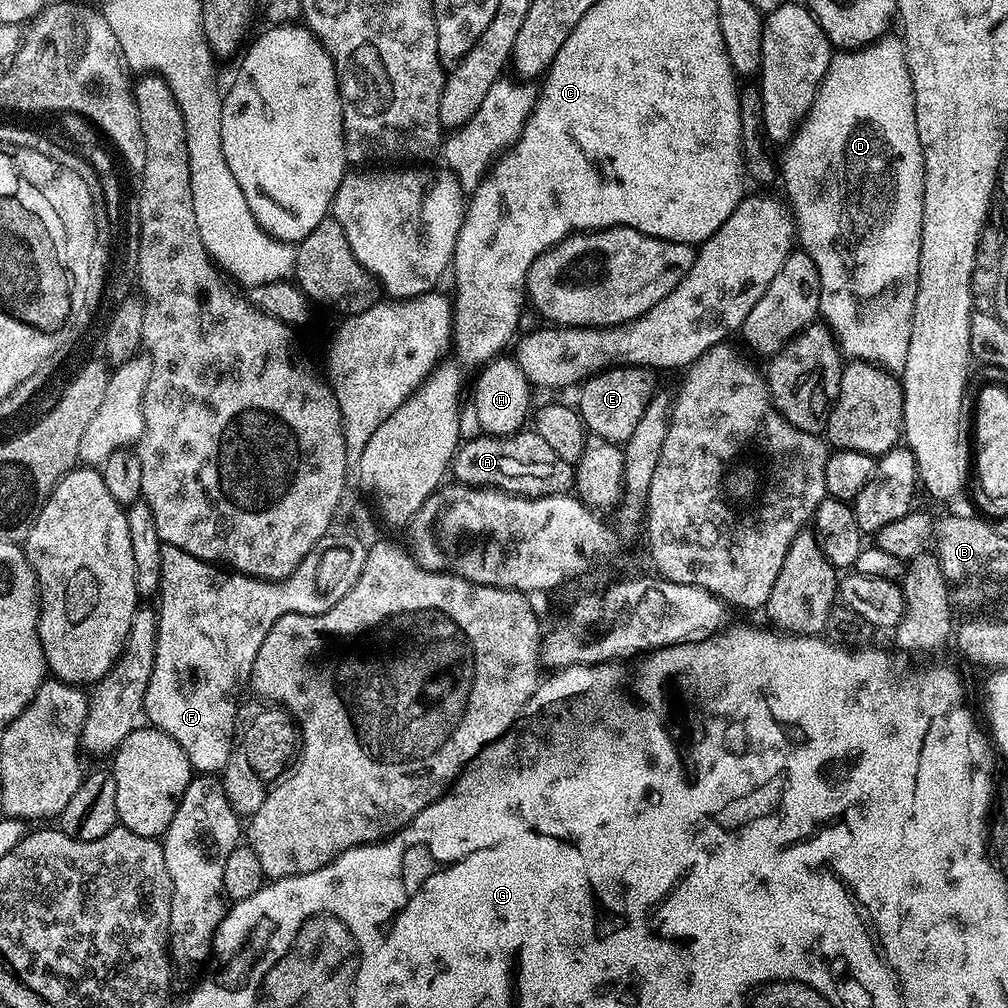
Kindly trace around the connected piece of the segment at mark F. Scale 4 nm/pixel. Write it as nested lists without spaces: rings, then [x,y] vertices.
[[[323,536],[321,540],[317,542],[314,546],[314,550],[310,550],[310,554],[306,554],[306,558],[302,558],[301,564],[293,570],[291,575],[287,577],[287,579],[281,582],[267,582],[267,581],[258,581],[253,576],[243,576],[240,572],[234,572],[231,570],[225,570],[223,567],[209,564],[207,560],[199,560],[198,558],[194,558],[190,554],[186,554],[186,550],[178,550],[178,546],[170,546],[169,544],[162,544],[162,578],[160,579],[160,590],[158,593],[158,601],[160,600],[160,604],[158,603],[158,638],[156,639],[156,653],[154,654],[154,670],[150,674],[150,686],[146,686],[146,698],[144,699],[144,711],[143,715],[146,717],[148,716],[147,723],[151,725],[151,727],[157,728],[158,730],[162,730],[166,734],[170,734],[170,738],[174,738],[174,742],[178,742],[178,746],[182,746],[182,750],[186,750],[186,754],[189,758],[197,758],[196,756],[200,756],[204,752],[204,748],[228,748],[231,749],[233,747],[232,744],[232,735],[236,732],[236,695],[240,692],[240,687],[247,685],[249,683],[250,677],[252,675],[252,667],[254,666],[254,658],[258,658],[258,649],[262,646],[262,642],[266,639],[266,634],[270,634],[270,626],[274,626],[274,622],[278,622],[278,618],[282,618],[287,614],[287,612],[295,612],[297,611],[298,604],[296,601],[299,600],[302,590],[304,588],[307,589],[308,580],[307,577],[305,578],[301,575],[305,572],[305,570],[316,560],[321,560],[325,555],[330,551],[334,550],[337,546],[334,537],[330,536]]]

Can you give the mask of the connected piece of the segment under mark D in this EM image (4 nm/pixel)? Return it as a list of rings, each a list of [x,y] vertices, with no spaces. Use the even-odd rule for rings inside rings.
[[[885,35],[866,48],[840,50],[833,55],[830,66],[820,83],[818,94],[810,106],[807,118],[800,123],[796,135],[788,142],[784,150],[786,151],[784,154],[784,188],[788,191],[786,200],[796,221],[799,247],[807,251],[820,279],[819,315],[828,331],[832,333],[841,353],[853,361],[883,366],[889,373],[896,374],[903,369],[906,362],[914,302],[918,294],[918,250],[922,242],[922,214],[924,213],[924,151],[916,129],[914,90],[904,53],[904,42],[899,35],[892,35]]]

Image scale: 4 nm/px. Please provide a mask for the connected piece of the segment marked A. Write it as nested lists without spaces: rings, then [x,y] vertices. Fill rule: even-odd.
[[[521,430],[513,436],[483,434],[463,441],[452,459],[450,476],[469,488],[497,489],[522,497],[562,495],[574,484],[573,465],[562,462],[558,453],[534,430]]]

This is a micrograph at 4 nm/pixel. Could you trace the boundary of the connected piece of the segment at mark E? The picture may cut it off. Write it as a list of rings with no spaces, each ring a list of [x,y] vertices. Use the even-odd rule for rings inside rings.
[[[613,366],[583,381],[578,388],[578,411],[589,433],[611,444],[627,444],[638,422],[642,422],[642,414],[646,414],[652,393],[657,391],[658,384],[652,381],[652,376],[649,369],[639,366]]]

